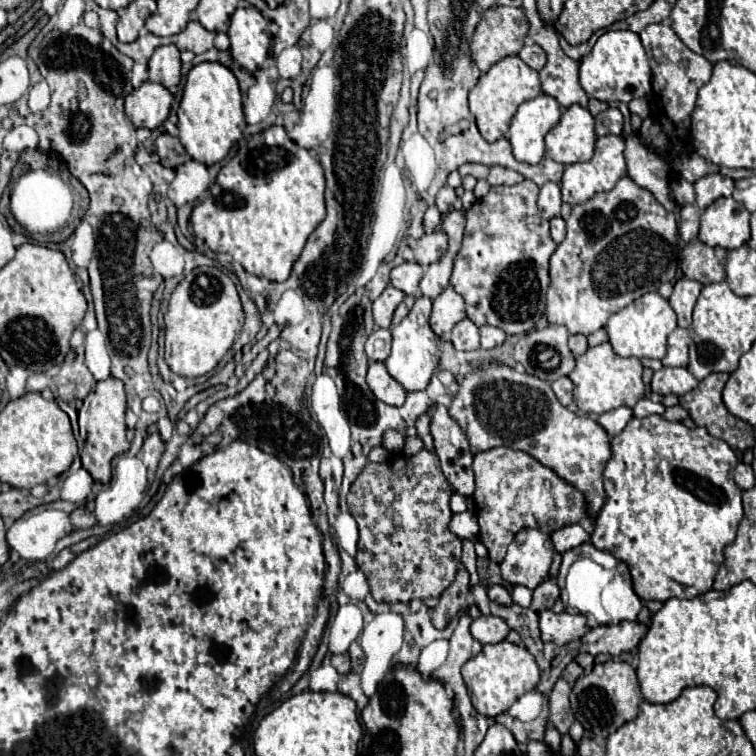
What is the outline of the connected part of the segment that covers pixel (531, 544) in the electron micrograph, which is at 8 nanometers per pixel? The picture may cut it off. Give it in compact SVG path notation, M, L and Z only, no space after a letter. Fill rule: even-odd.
M533 528L519 530L501 562L501 576L513 586L535 590L549 576L553 554L553 542L547 534Z

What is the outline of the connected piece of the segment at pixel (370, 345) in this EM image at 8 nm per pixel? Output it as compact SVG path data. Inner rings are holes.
M375 326L365 342L365 352L369 360L383 362L389 356L389 350L391 350L391 330Z

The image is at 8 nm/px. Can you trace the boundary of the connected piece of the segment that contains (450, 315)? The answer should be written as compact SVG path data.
M449 286L433 300L433 314L431 314L431 328L437 336L443 336L453 330L453 326L465 320L465 300Z

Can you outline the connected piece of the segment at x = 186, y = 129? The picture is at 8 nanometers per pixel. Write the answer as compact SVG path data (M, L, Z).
M201 62L193 66L187 74L187 84L177 116L179 140L185 146L187 154L199 162L205 162L207 166L221 162L229 154L233 142L241 138L243 128L247 126L239 84L233 72L219 62Z

